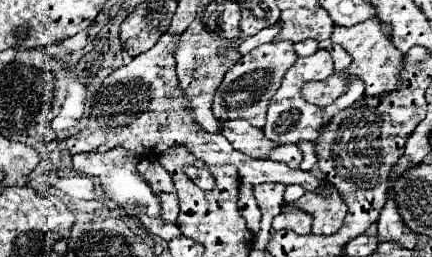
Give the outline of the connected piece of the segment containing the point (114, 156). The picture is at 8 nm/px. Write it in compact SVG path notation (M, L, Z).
M116 146L114 150L110 150L106 154L78 154L78 156L74 156L74 168L82 174L98 178L104 192L118 204L118 208L115 210L122 210L126 216L140 220L144 224L144 228L148 230L144 233L160 236L164 240L180 236L180 230L176 224L162 220L160 200L154 196L152 188L144 182L144 178L136 172L136 164L141 161L142 156L132 156L132 158L126 158L126 156L128 156L128 152L122 146Z

